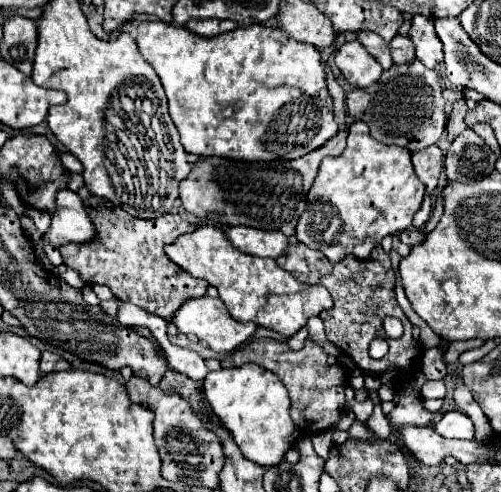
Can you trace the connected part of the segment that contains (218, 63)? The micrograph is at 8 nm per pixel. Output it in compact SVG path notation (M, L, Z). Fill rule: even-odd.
M146 21L138 25L138 37L136 37L138 49L142 57L154 67L158 73L166 97L168 97L168 107L170 107L170 117L180 133L180 143L186 153L198 155L198 157L224 157L224 159L242 159L242 161L270 161L270 159L298 159L318 147L322 147L328 139L332 139L338 133L338 125L332 119L332 97L328 95L326 81L324 81L324 65L320 61L320 53L316 47L300 43L296 39L290 39L282 29L276 27L266 27L266 25L252 25L252 27L236 27L234 31L216 35L216 37L200 37L190 33L186 27L178 25L168 25L162 21Z

